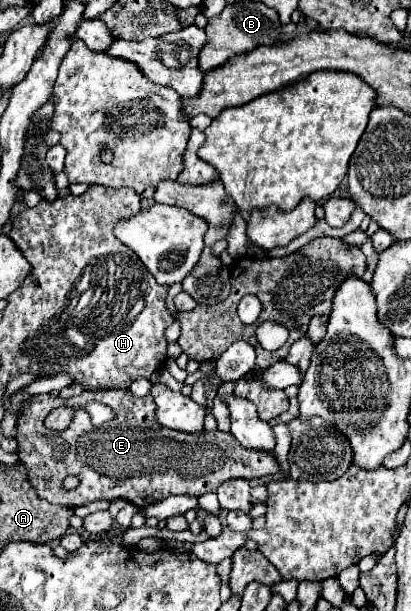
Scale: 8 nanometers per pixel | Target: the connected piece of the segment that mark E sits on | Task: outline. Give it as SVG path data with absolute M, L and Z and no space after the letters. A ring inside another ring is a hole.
M130 390L82 392L80 396L74 396L74 398L68 398L68 400L64 400L64 398L52 398L50 394L38 394L38 396L32 396L32 398L26 400L24 406L20 408L20 416L18 416L18 424L16 424L16 442L18 442L18 456L20 456L20 460L26 464L30 482L32 482L34 488L38 490L40 498L44 498L44 500L48 500L48 502L54 502L54 504L68 506L68 508L84 506L84 504L94 502L94 500L116 500L116 498L124 498L124 500L134 502L138 508L146 508L146 506L150 506L150 504L154 504L154 502L160 502L160 500L164 500L164 498L168 498L168 496L174 496L174 494L202 496L202 494L206 494L206 492L216 492L216 488L218 488L222 482L232 480L232 478L246 478L246 480L252 480L252 478L262 478L262 476L270 476L270 474L276 474L276 472L278 472L278 464L276 464L272 452L256 452L256 450L240 448L238 440L236 440L232 434L224 434L224 432L220 432L220 430L216 430L216 432L206 432L206 430L202 430L202 432L192 432L192 434L190 434L190 432L176 432L176 430L168 430L168 428L160 426L160 424L156 422L156 418L154 418L154 400L152 400L150 396L138 398L138 396L134 396ZM92 400L98 400L98 402L102 402L102 404L108 404L108 406L116 412L116 418L112 418L110 422L104 422L104 424L98 426L98 428L92 426L90 414L88 414L88 410L84 408L84 404L88 404L88 402L92 402ZM60 406L72 406L72 408L76 408L70 426L68 426L66 430L52 430L52 428L46 428L46 424L44 424L46 416L48 416L54 408L60 408ZM68 476L78 476L78 480L80 480L80 484L78 484L74 490L64 490L64 480L66 480Z

